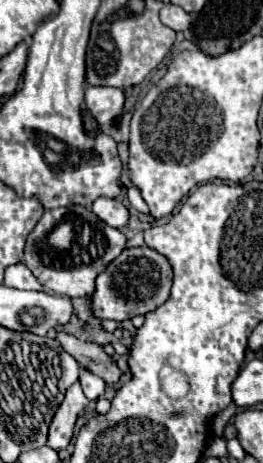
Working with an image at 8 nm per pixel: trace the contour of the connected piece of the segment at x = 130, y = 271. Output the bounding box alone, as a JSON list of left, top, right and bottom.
[90,247,172,321]

